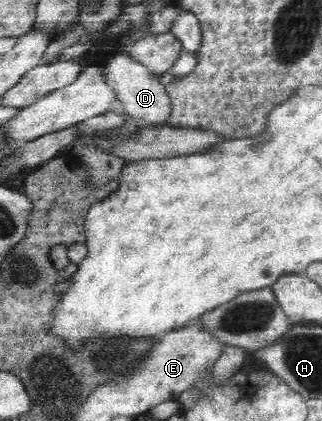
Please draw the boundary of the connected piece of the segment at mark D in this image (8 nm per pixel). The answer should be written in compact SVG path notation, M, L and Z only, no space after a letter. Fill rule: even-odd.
M119 51L103 66L103 74L115 97L123 104L124 112L133 119L141 120L148 126L159 126L167 123L171 114L171 101L166 88L159 82L159 76L152 73L143 63L131 58L129 52Z

